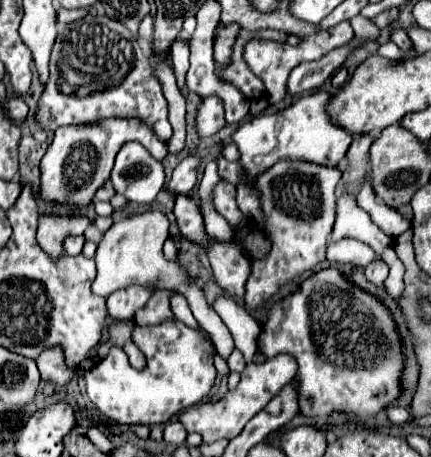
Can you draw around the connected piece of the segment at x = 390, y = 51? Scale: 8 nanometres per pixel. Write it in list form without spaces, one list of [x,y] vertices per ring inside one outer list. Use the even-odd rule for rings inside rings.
[[[392,41],[381,45],[377,53],[382,55],[382,57],[386,57],[387,59],[399,59],[403,55],[403,51],[399,49]]]

